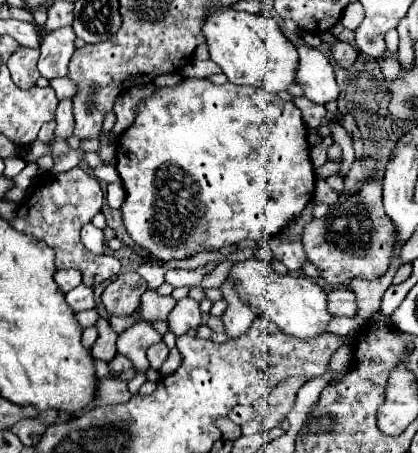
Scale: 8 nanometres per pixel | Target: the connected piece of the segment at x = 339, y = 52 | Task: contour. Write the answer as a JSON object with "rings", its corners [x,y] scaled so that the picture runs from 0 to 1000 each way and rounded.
{"rings":[[[789,71],[770,75],[766,84],[770,84],[770,93],[780,93],[780,97],[789,102],[794,124],[799,124],[799,132],[804,132],[809,146],[818,146],[818,150],[837,150],[837,146],[856,132],[856,115],[852,115],[833,93],[813,93],[813,88],[804,88]]]}

